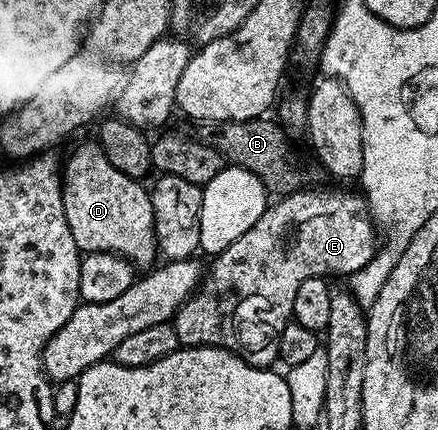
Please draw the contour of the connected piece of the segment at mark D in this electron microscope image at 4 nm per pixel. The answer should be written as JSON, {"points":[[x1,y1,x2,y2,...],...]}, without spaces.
{"points":[[97,142,82,143,71,153,70,160,64,163,62,200,68,229,72,229,79,251,112,253,142,269,149,268,155,262,153,259,159,258,150,191,142,186,139,180,120,173,120,169,104,157]]}

